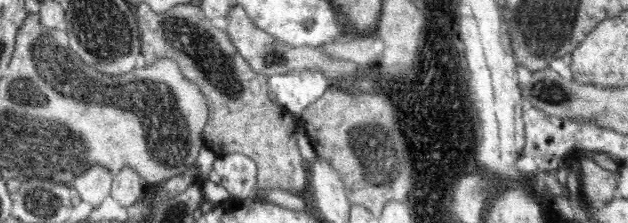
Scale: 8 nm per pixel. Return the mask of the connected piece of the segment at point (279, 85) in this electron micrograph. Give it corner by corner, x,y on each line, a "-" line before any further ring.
308,69
299,75
292,73
272,75
268,77
267,82
270,99
279,107
290,111
297,119
330,87
325,75

